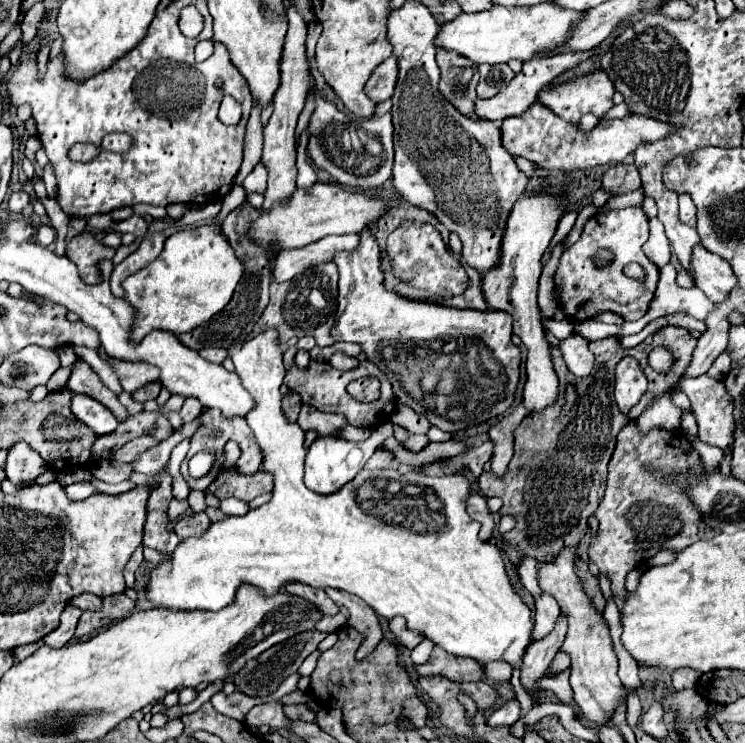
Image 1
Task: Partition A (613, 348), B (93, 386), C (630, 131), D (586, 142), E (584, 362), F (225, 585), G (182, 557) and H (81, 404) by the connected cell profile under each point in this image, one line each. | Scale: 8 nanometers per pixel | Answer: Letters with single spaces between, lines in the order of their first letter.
A
B
C D
E
F G
H

